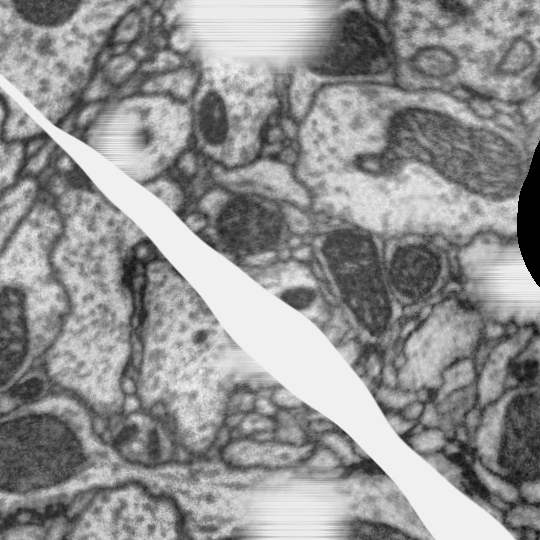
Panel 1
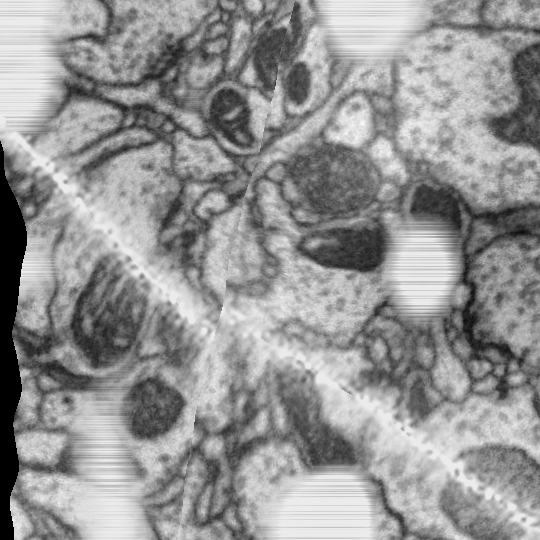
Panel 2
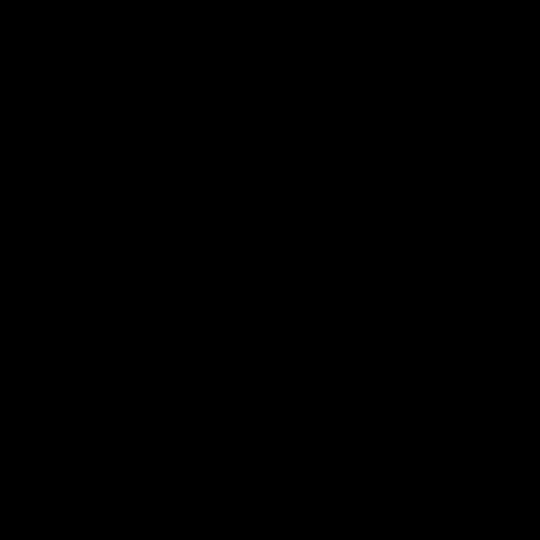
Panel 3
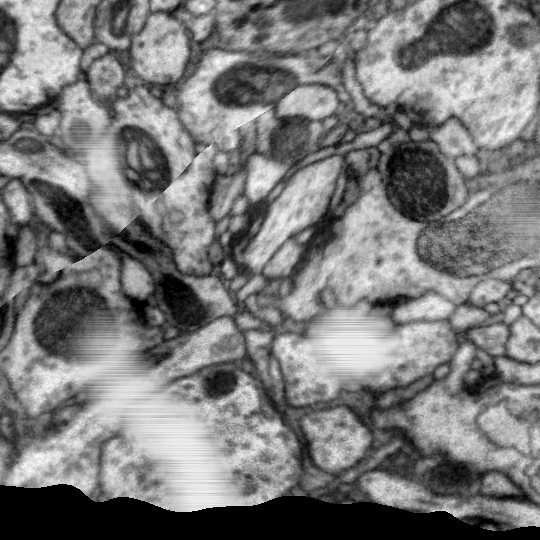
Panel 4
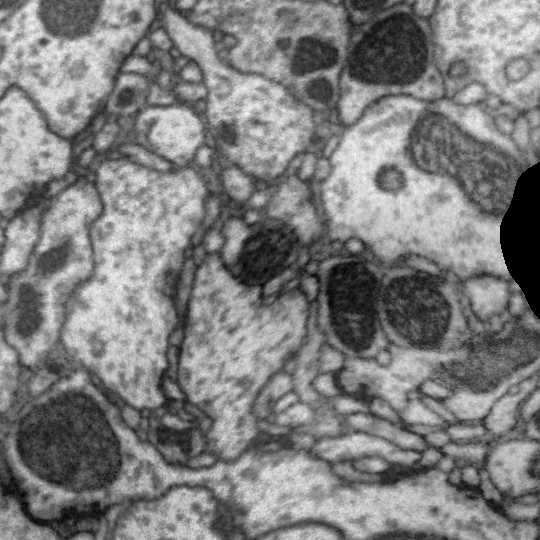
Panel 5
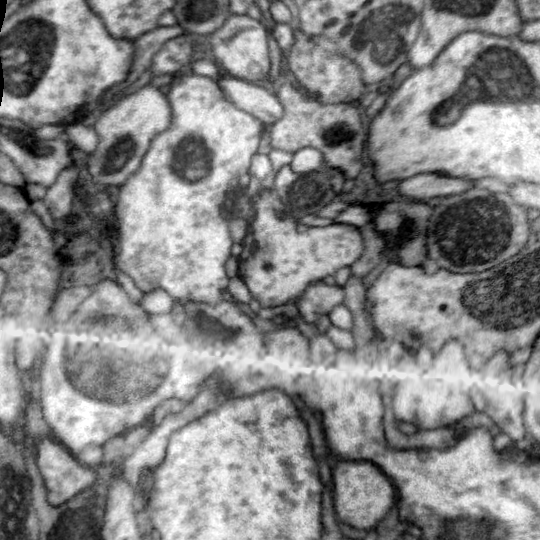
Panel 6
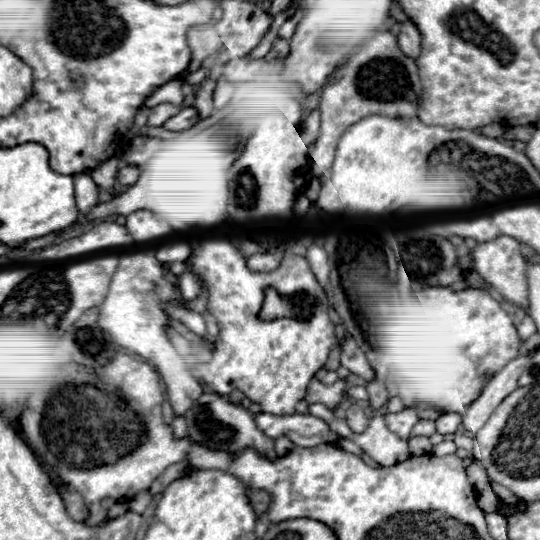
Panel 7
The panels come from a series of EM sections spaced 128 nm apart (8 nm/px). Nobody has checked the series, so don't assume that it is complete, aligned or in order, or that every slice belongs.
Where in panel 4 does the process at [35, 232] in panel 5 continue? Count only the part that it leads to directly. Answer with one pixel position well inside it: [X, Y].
[15, 195]

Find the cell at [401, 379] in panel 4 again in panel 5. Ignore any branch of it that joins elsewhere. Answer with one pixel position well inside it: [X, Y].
[351, 448]

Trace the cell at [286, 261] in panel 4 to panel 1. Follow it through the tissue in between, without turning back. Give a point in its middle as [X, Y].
[242, 400]

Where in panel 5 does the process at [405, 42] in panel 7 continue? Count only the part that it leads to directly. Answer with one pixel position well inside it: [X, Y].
[426, 0]

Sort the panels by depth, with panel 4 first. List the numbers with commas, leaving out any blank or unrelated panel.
4, 6, 5, 1, 7, 2

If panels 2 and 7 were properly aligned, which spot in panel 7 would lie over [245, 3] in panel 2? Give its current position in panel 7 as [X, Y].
[207, 81]

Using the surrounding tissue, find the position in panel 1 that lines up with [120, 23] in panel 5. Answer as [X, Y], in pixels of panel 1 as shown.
[101, 5]

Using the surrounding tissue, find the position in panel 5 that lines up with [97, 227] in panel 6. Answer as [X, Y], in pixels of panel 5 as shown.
[51, 304]

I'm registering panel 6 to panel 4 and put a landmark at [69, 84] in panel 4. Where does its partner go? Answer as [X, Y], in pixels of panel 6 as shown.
[118, 77]

